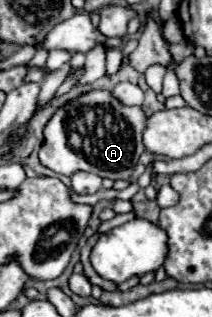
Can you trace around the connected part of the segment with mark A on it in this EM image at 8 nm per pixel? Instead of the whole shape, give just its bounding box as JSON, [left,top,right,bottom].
[39,89,147,181]

